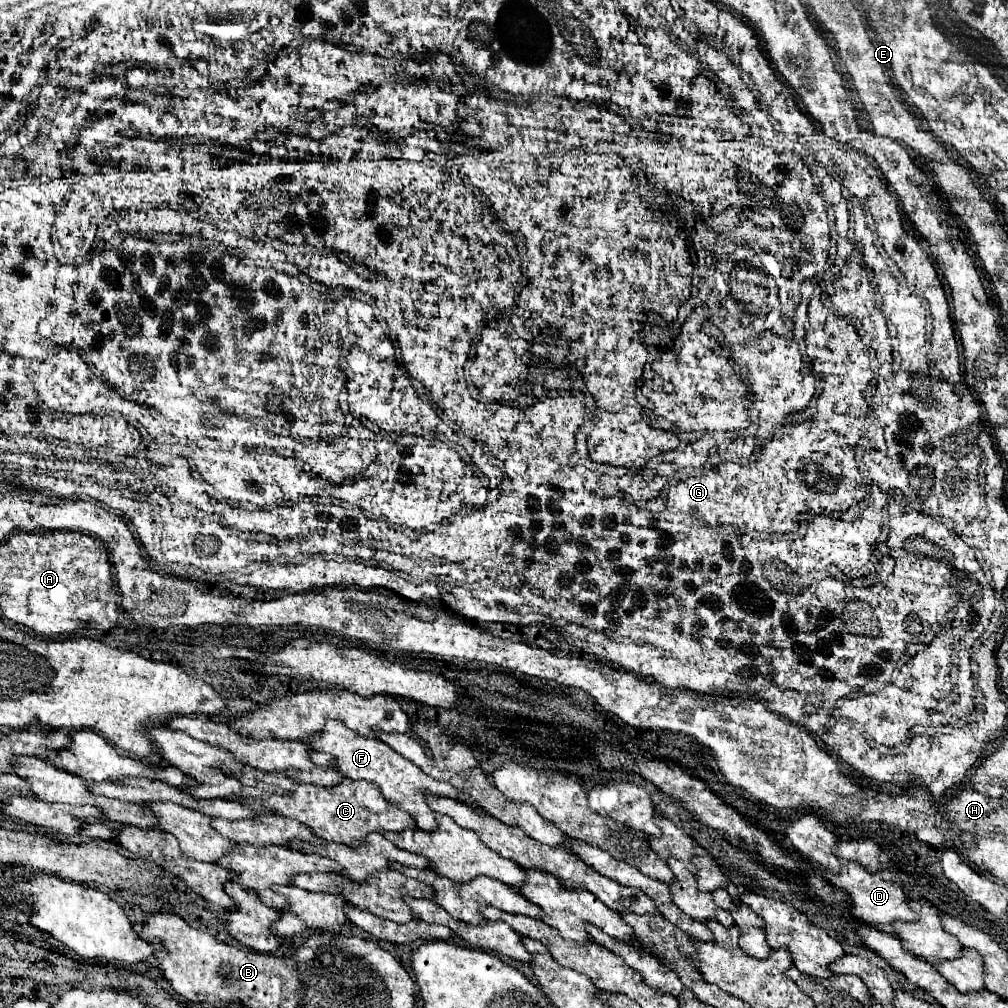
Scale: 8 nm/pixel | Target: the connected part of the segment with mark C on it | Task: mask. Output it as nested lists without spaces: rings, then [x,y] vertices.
[[[244,769],[244,771],[236,773],[234,777],[240,779],[244,785],[254,785],[254,781],[268,781],[286,791],[292,791],[294,793],[292,797],[264,795],[262,801],[280,815],[286,815],[296,821],[304,821],[304,825],[308,825],[318,837],[322,837],[326,841],[360,847],[360,845],[364,845],[366,837],[374,831],[402,833],[406,829],[416,827],[416,821],[410,817],[408,811],[400,809],[392,801],[384,801],[384,797],[380,797],[380,791],[368,781],[344,779],[340,785],[326,789],[326,787],[318,787],[318,785],[306,785],[306,783],[292,781],[284,773],[268,773],[268,771],[256,771],[256,769]]]

